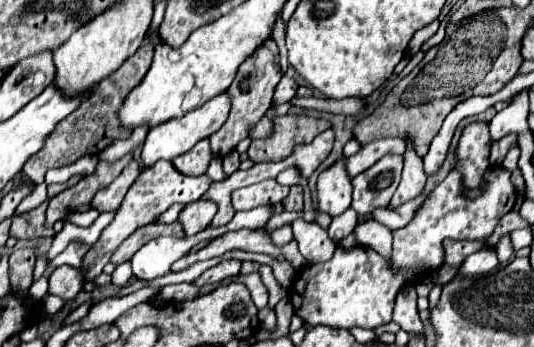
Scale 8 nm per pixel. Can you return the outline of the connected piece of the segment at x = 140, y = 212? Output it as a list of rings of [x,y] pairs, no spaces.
[[[160,160],[158,164],[144,168],[142,174],[136,178],[136,182],[130,186],[124,202],[120,204],[116,218],[104,228],[102,236],[98,238],[98,242],[94,242],[90,246],[90,250],[86,252],[86,256],[82,258],[82,270],[84,270],[84,282],[92,282],[98,274],[102,274],[102,268],[110,262],[112,254],[116,252],[116,248],[140,226],[146,226],[150,222],[156,220],[158,214],[162,214],[166,208],[170,208],[172,204],[180,202],[180,204],[188,204],[188,202],[196,202],[200,200],[202,192],[206,192],[206,188],[212,184],[212,180],[204,174],[204,176],[186,176],[182,172],[178,172],[174,168],[172,162]]]

